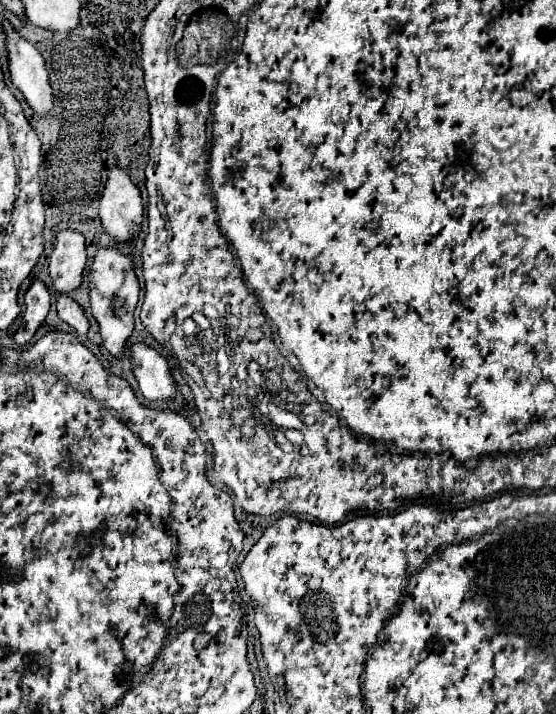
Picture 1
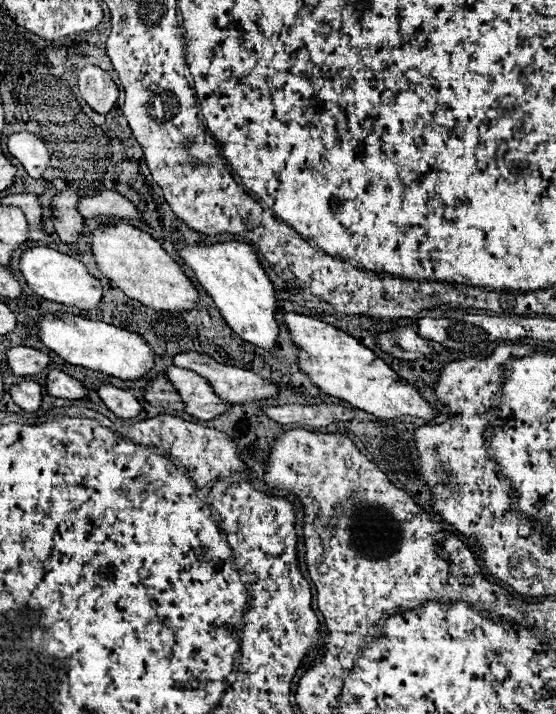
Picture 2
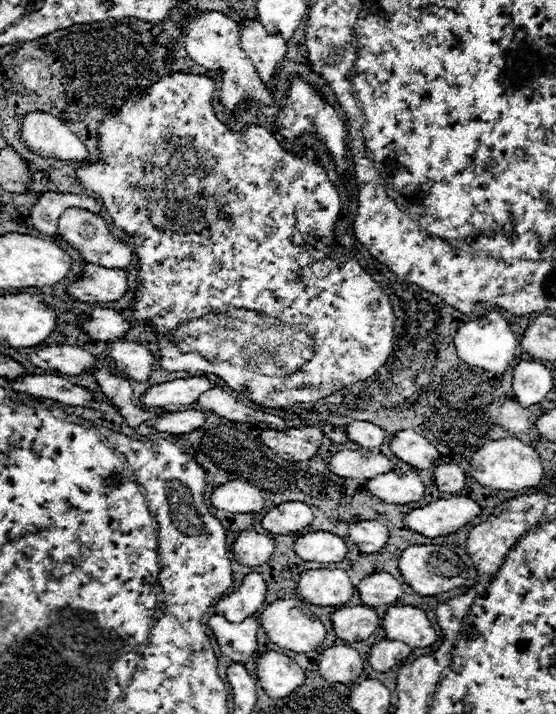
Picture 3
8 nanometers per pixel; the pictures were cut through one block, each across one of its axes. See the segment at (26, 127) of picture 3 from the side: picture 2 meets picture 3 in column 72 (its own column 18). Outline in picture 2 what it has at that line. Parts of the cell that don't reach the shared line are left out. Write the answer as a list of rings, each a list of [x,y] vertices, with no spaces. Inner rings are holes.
[[[16,132],[8,136],[8,150],[32,178],[42,178],[42,172],[46,170],[50,160],[42,140],[38,140],[30,132]]]

